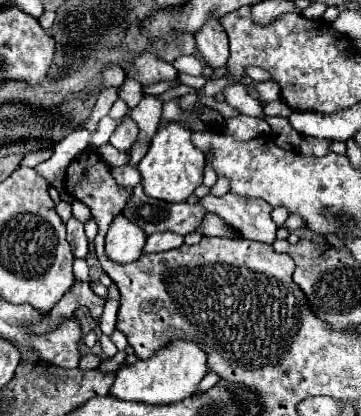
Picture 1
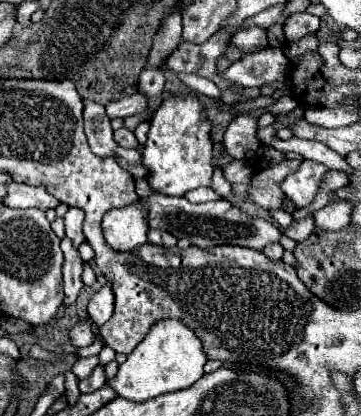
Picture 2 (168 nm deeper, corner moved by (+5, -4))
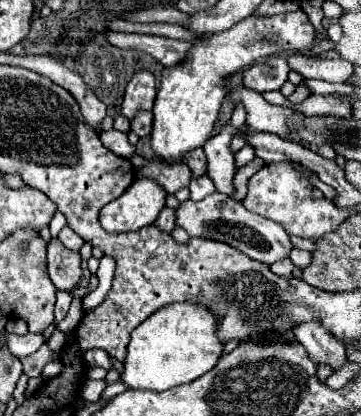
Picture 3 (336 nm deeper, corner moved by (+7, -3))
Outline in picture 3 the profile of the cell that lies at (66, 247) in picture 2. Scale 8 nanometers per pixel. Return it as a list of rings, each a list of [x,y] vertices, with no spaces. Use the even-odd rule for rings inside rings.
[[[57,291],[57,303],[55,303],[55,325],[67,315],[69,311],[69,305],[71,305],[71,297],[67,291]]]

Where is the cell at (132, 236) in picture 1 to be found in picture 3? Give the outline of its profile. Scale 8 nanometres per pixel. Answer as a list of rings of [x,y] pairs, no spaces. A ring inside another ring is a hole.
[[[137,177],[131,187],[103,207],[103,223],[153,223],[165,207],[167,191],[149,177]]]

